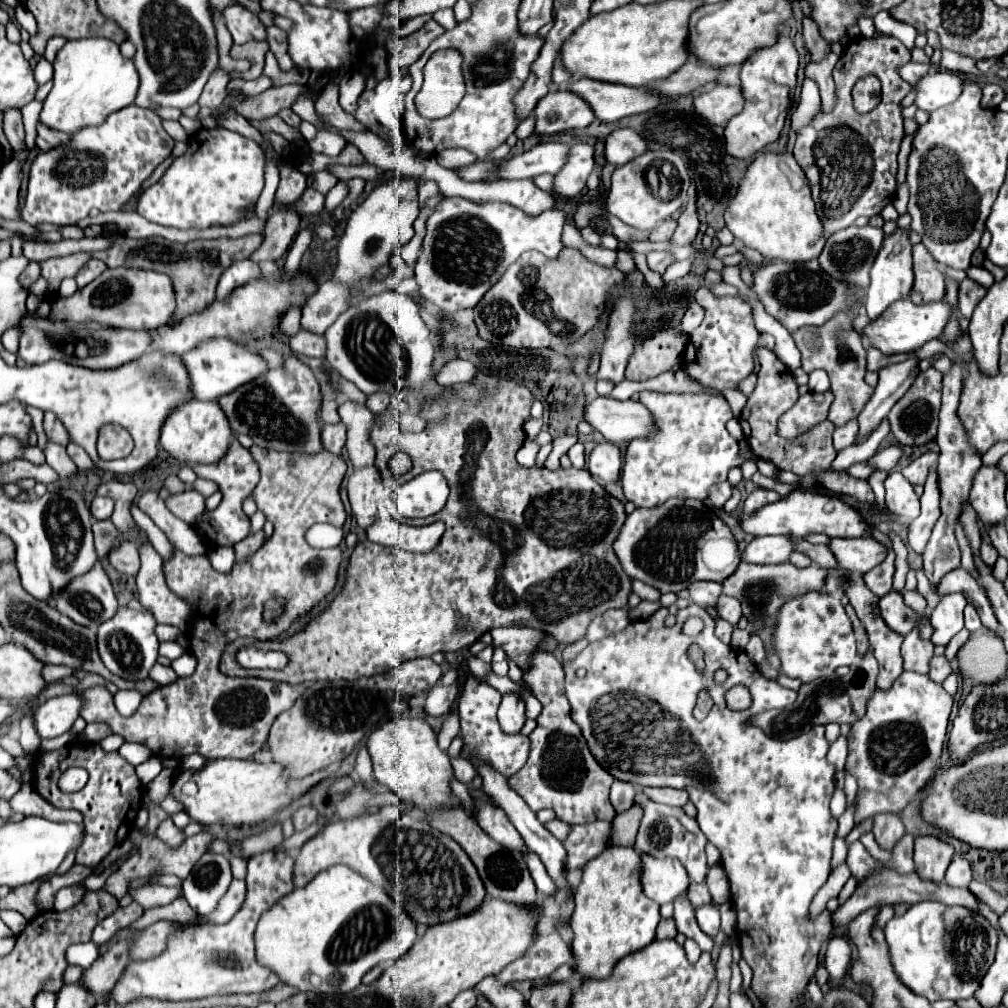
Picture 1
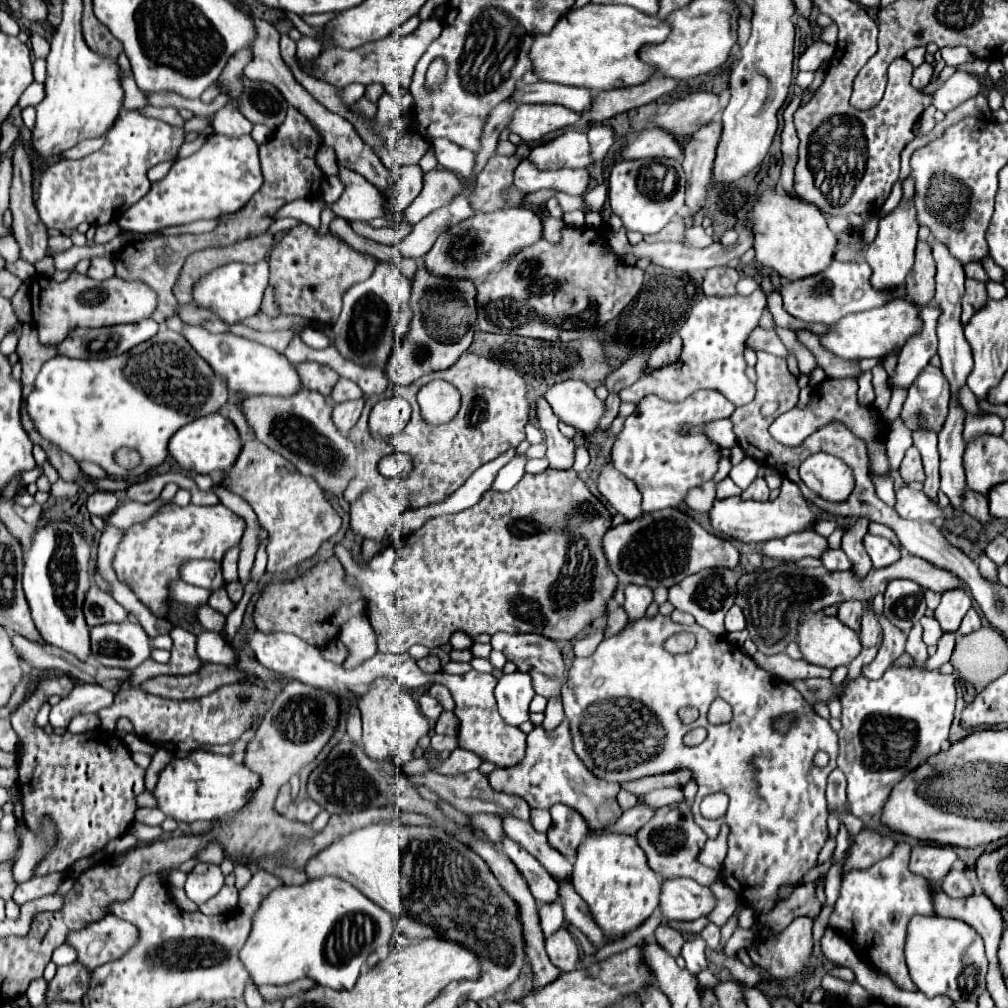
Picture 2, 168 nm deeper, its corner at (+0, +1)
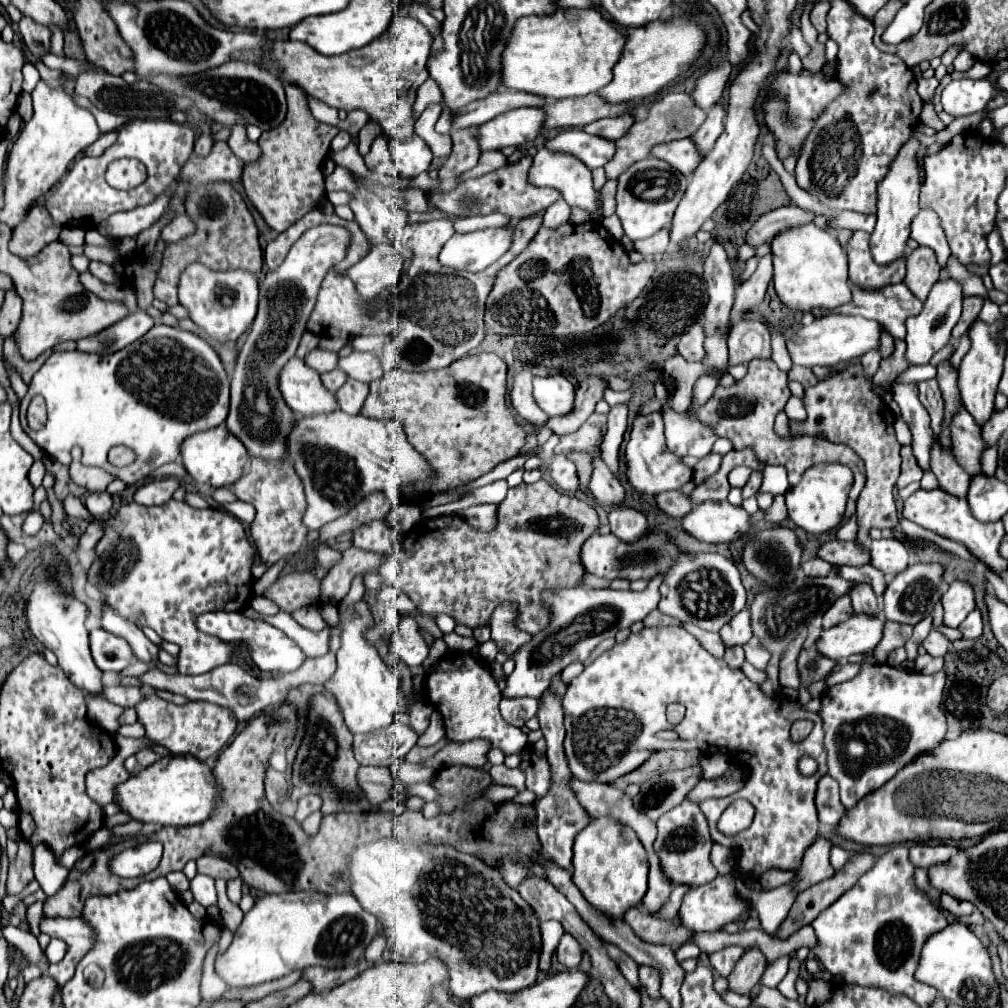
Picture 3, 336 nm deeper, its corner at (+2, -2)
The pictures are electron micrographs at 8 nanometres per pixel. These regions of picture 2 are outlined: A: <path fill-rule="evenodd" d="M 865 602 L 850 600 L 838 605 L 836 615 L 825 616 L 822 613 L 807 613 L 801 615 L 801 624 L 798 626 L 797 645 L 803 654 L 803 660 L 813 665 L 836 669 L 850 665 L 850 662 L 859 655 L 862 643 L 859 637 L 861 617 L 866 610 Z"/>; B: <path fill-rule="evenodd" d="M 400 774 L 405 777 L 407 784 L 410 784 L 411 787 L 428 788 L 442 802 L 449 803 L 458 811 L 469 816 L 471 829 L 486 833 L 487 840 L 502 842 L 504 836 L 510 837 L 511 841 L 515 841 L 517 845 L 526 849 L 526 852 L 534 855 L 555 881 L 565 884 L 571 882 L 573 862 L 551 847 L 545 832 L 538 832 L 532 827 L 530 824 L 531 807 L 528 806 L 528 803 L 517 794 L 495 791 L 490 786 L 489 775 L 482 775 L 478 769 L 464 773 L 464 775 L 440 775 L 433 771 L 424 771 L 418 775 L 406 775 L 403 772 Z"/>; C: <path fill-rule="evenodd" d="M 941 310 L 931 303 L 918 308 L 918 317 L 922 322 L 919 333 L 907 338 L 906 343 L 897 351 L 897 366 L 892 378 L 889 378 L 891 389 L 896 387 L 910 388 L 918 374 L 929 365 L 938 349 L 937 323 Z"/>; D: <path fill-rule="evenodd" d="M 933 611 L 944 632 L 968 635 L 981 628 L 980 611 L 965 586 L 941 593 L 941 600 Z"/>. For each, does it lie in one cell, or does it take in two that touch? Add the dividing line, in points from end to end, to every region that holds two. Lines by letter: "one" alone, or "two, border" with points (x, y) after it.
A: two, border (834, 616), (843, 624), (848, 624), (858, 632)
B: two, border (468, 815), (485, 811), (497, 814), (502, 820), (504, 835)
C: one
D: two, border (974, 607), (971, 607), (962, 617), (956, 632)

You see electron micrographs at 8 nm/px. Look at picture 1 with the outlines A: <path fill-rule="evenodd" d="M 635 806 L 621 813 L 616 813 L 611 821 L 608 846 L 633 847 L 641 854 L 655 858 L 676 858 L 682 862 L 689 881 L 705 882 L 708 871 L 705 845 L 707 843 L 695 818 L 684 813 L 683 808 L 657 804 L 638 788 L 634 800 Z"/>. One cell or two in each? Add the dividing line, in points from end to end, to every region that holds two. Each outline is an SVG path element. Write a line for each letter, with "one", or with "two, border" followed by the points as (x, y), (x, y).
A: two, border (635, 805), (638, 804), (640, 806), (642, 814), (633, 846)

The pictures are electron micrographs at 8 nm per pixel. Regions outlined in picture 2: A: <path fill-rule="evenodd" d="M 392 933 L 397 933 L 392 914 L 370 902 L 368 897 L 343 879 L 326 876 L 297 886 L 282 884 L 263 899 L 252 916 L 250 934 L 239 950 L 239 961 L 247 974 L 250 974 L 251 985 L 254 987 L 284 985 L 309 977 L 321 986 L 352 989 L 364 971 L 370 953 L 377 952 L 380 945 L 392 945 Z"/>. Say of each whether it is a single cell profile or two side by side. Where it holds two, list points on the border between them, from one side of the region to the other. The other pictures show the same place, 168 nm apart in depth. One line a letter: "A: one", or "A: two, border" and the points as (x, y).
A: one

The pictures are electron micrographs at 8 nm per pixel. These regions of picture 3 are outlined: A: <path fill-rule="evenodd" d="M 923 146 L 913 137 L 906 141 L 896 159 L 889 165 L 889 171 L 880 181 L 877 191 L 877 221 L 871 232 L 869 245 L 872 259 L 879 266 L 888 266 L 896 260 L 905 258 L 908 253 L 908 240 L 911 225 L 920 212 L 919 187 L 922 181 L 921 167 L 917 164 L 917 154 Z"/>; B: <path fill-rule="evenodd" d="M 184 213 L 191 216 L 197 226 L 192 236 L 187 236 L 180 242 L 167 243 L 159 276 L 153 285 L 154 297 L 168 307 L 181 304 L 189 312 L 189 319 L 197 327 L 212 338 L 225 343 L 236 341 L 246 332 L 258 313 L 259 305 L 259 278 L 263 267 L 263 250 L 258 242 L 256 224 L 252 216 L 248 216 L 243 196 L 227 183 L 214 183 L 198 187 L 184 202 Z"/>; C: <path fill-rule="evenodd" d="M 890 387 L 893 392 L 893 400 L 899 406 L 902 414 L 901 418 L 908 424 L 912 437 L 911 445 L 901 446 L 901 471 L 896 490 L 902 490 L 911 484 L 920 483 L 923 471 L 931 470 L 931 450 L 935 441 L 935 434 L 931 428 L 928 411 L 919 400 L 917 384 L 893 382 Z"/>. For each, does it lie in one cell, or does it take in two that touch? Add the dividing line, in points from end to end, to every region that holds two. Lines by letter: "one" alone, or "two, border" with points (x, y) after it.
A: one
B: two, border (257, 276), (242, 268), (215, 270), (199, 262), (191, 263), (177, 283), (179, 303)
C: two, border (911, 445), (911, 452), (916, 463), (923, 470)

